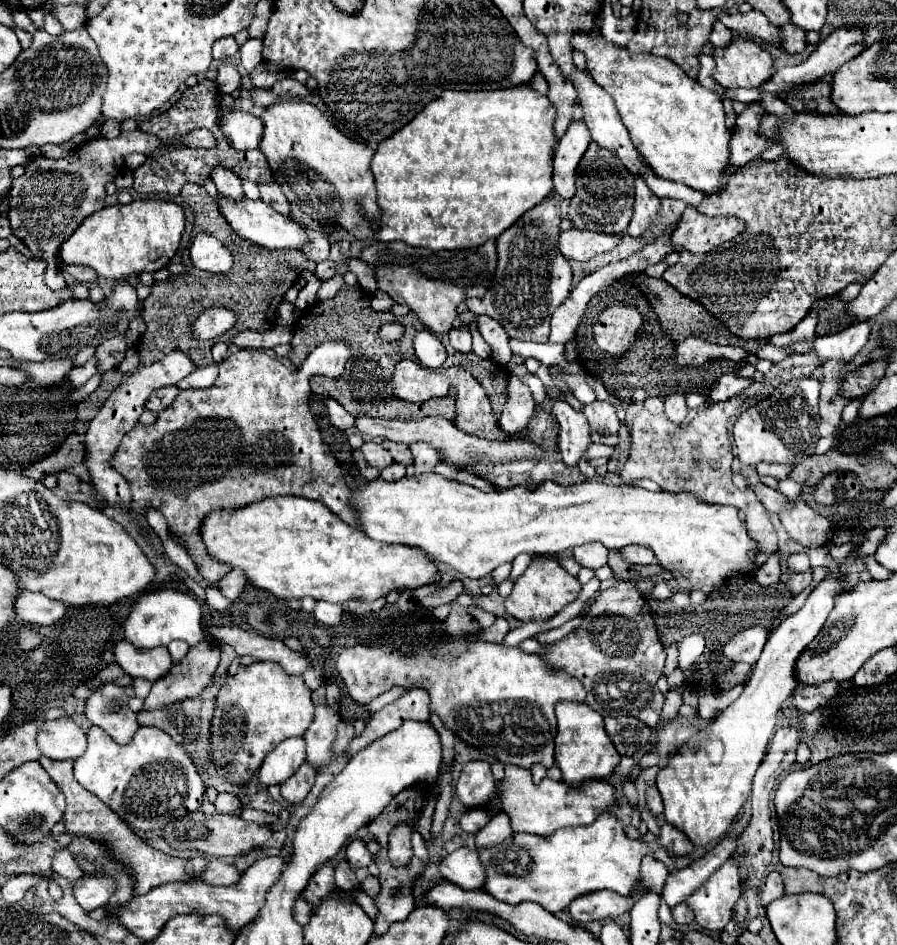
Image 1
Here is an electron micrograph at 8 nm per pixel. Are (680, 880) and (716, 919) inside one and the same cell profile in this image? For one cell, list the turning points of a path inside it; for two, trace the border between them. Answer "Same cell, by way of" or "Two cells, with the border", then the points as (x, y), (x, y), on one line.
Two cells, with the border (685, 902), (711, 878), (711, 875), (715, 874), (715, 871), (718, 871), (727, 862), (727, 859), (731, 858)

